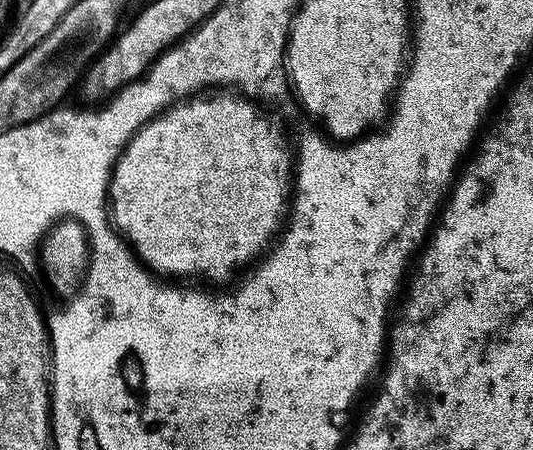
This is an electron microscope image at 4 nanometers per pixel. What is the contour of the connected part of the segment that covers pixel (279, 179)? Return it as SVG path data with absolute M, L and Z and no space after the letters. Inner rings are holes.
M199 93L183 99L173 107L167 107L162 114L149 119L122 148L122 156L116 161L114 174L110 176L110 222L118 230L118 234L130 244L138 260L155 275L169 277L174 281L207 279L210 283L226 283L233 271L241 272L241 267L245 263L253 264L267 250L268 245L275 242L276 236L284 226L288 204L292 198L292 147L291 144L290 147L286 144L281 129L258 107L261 106L257 102L251 101L241 93Z

